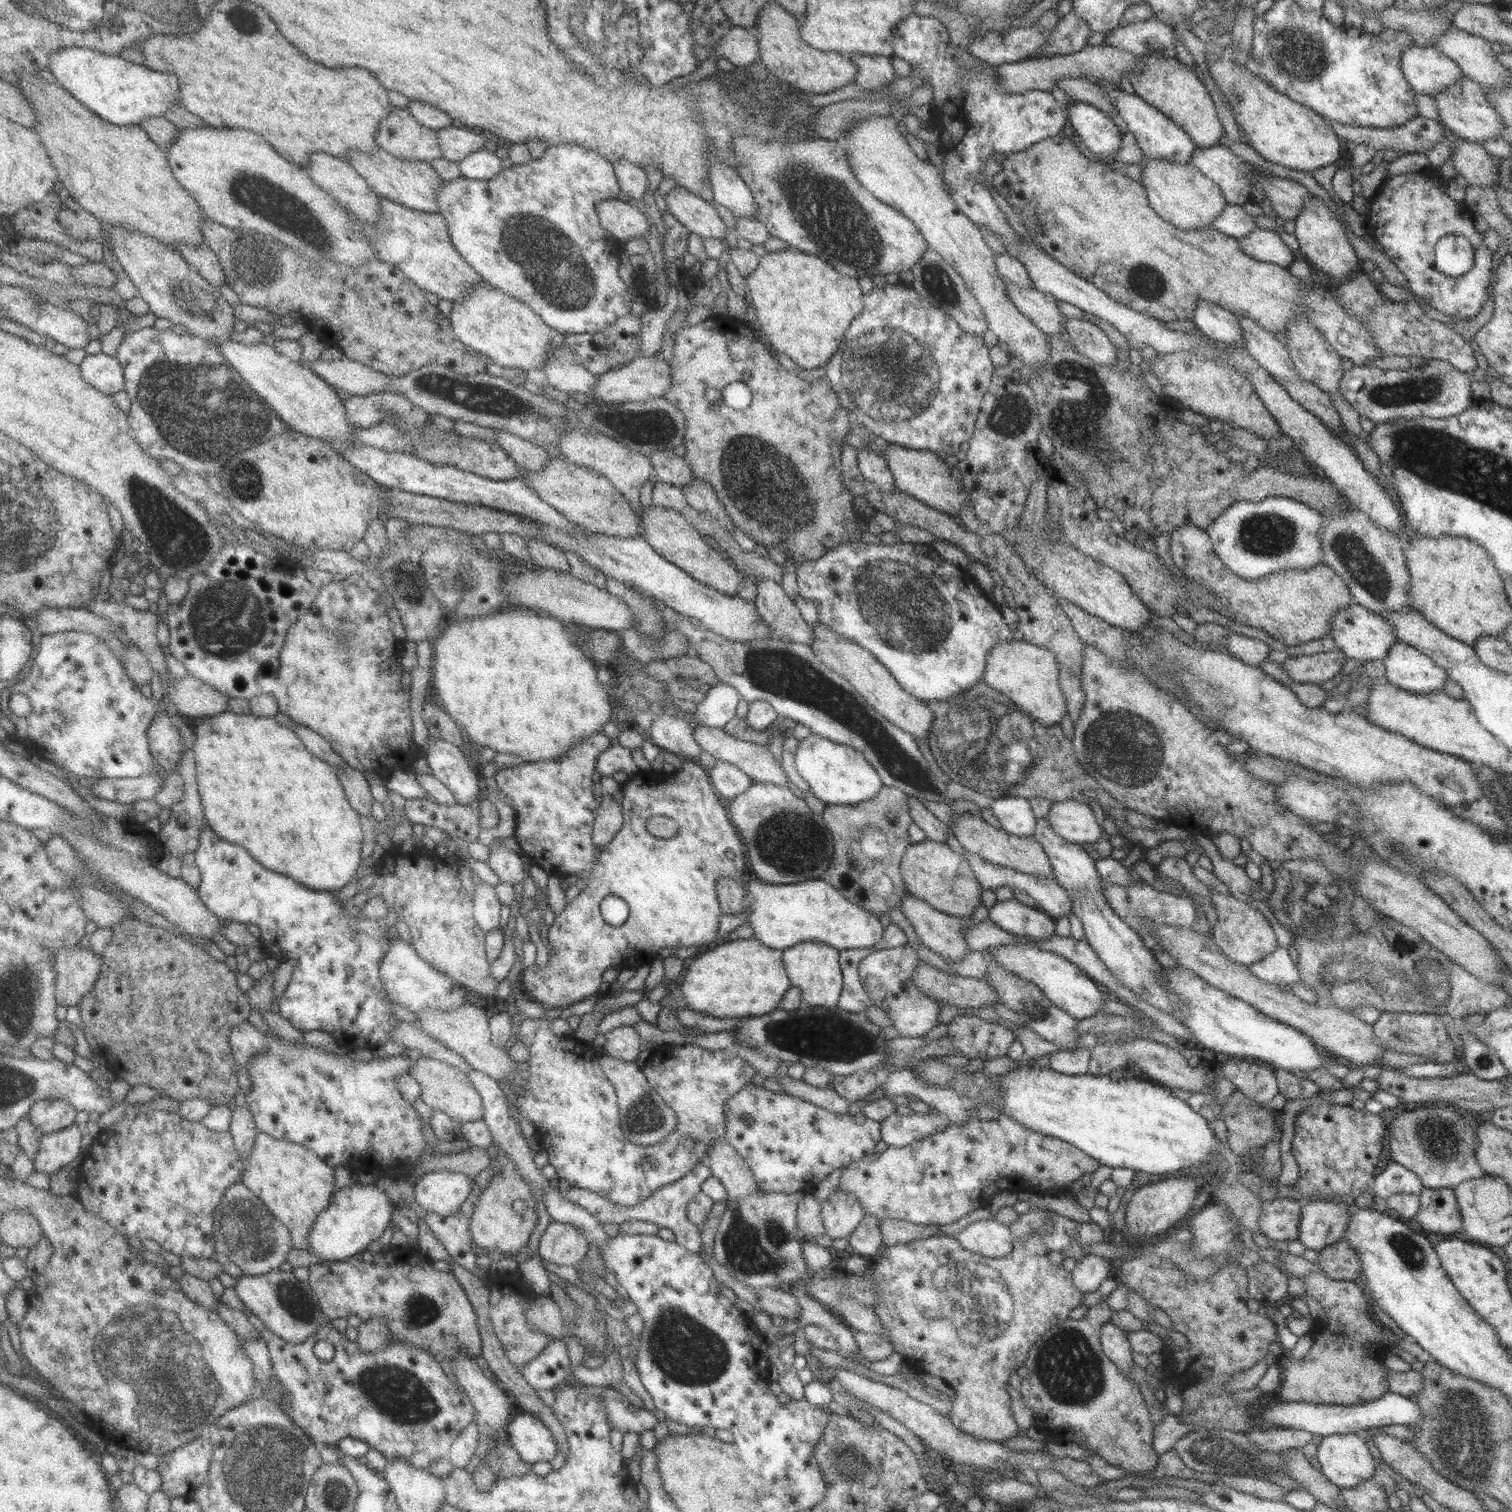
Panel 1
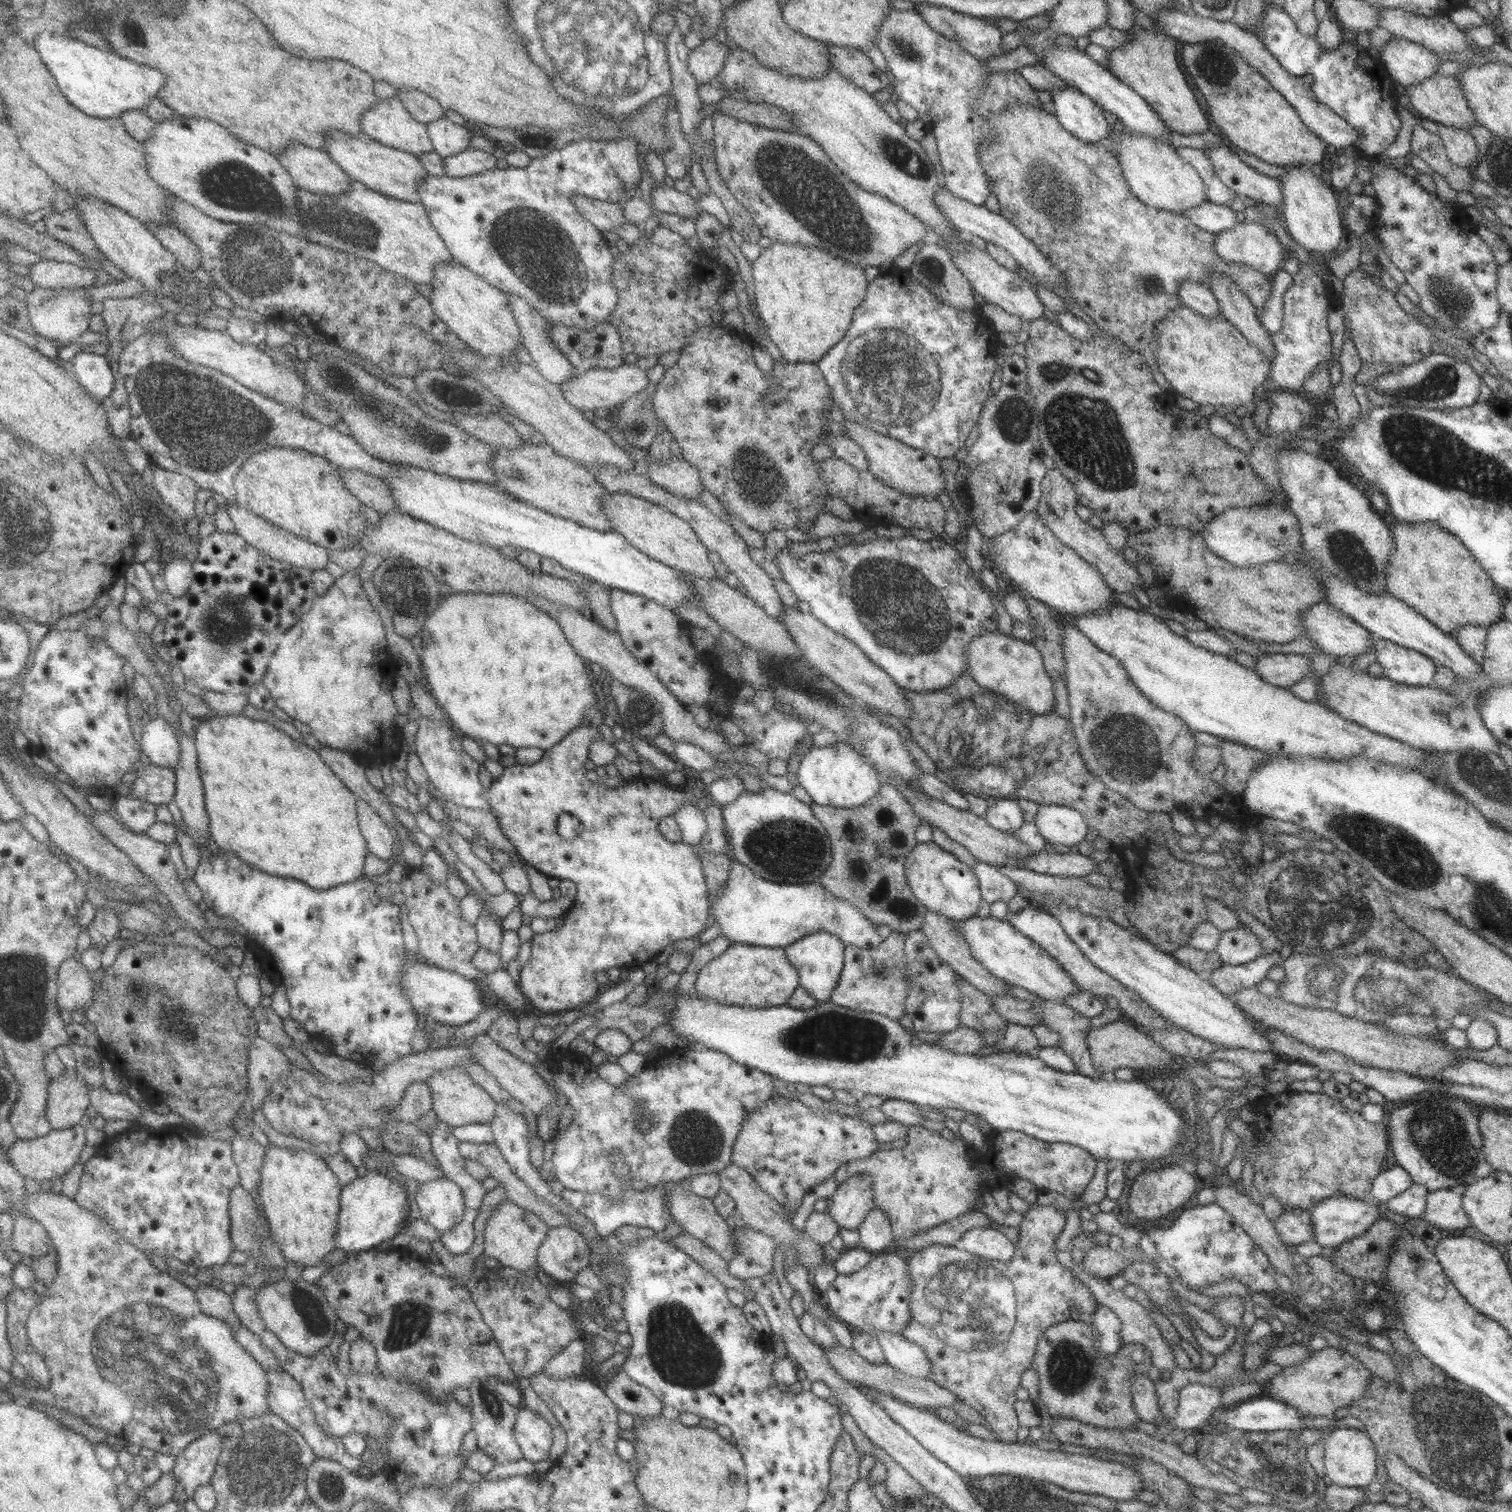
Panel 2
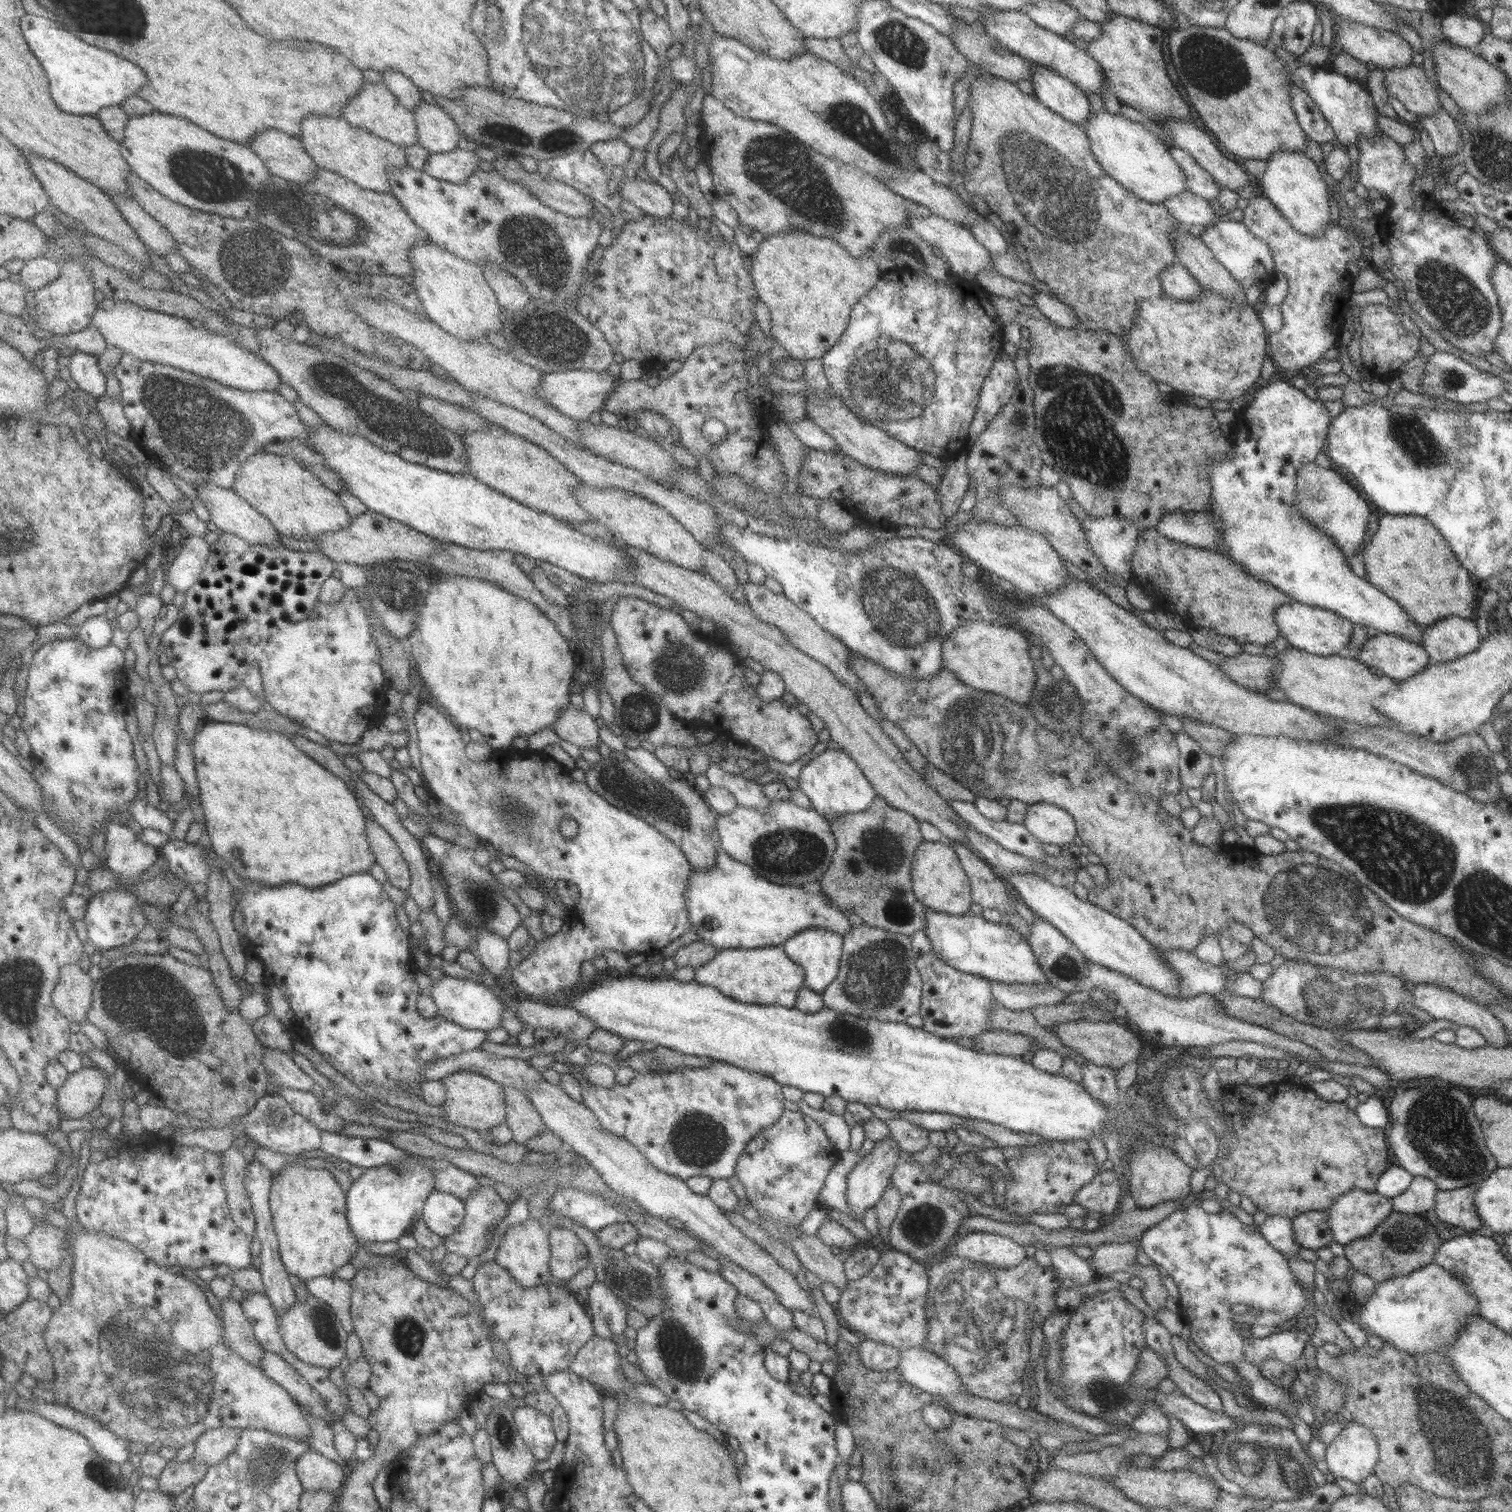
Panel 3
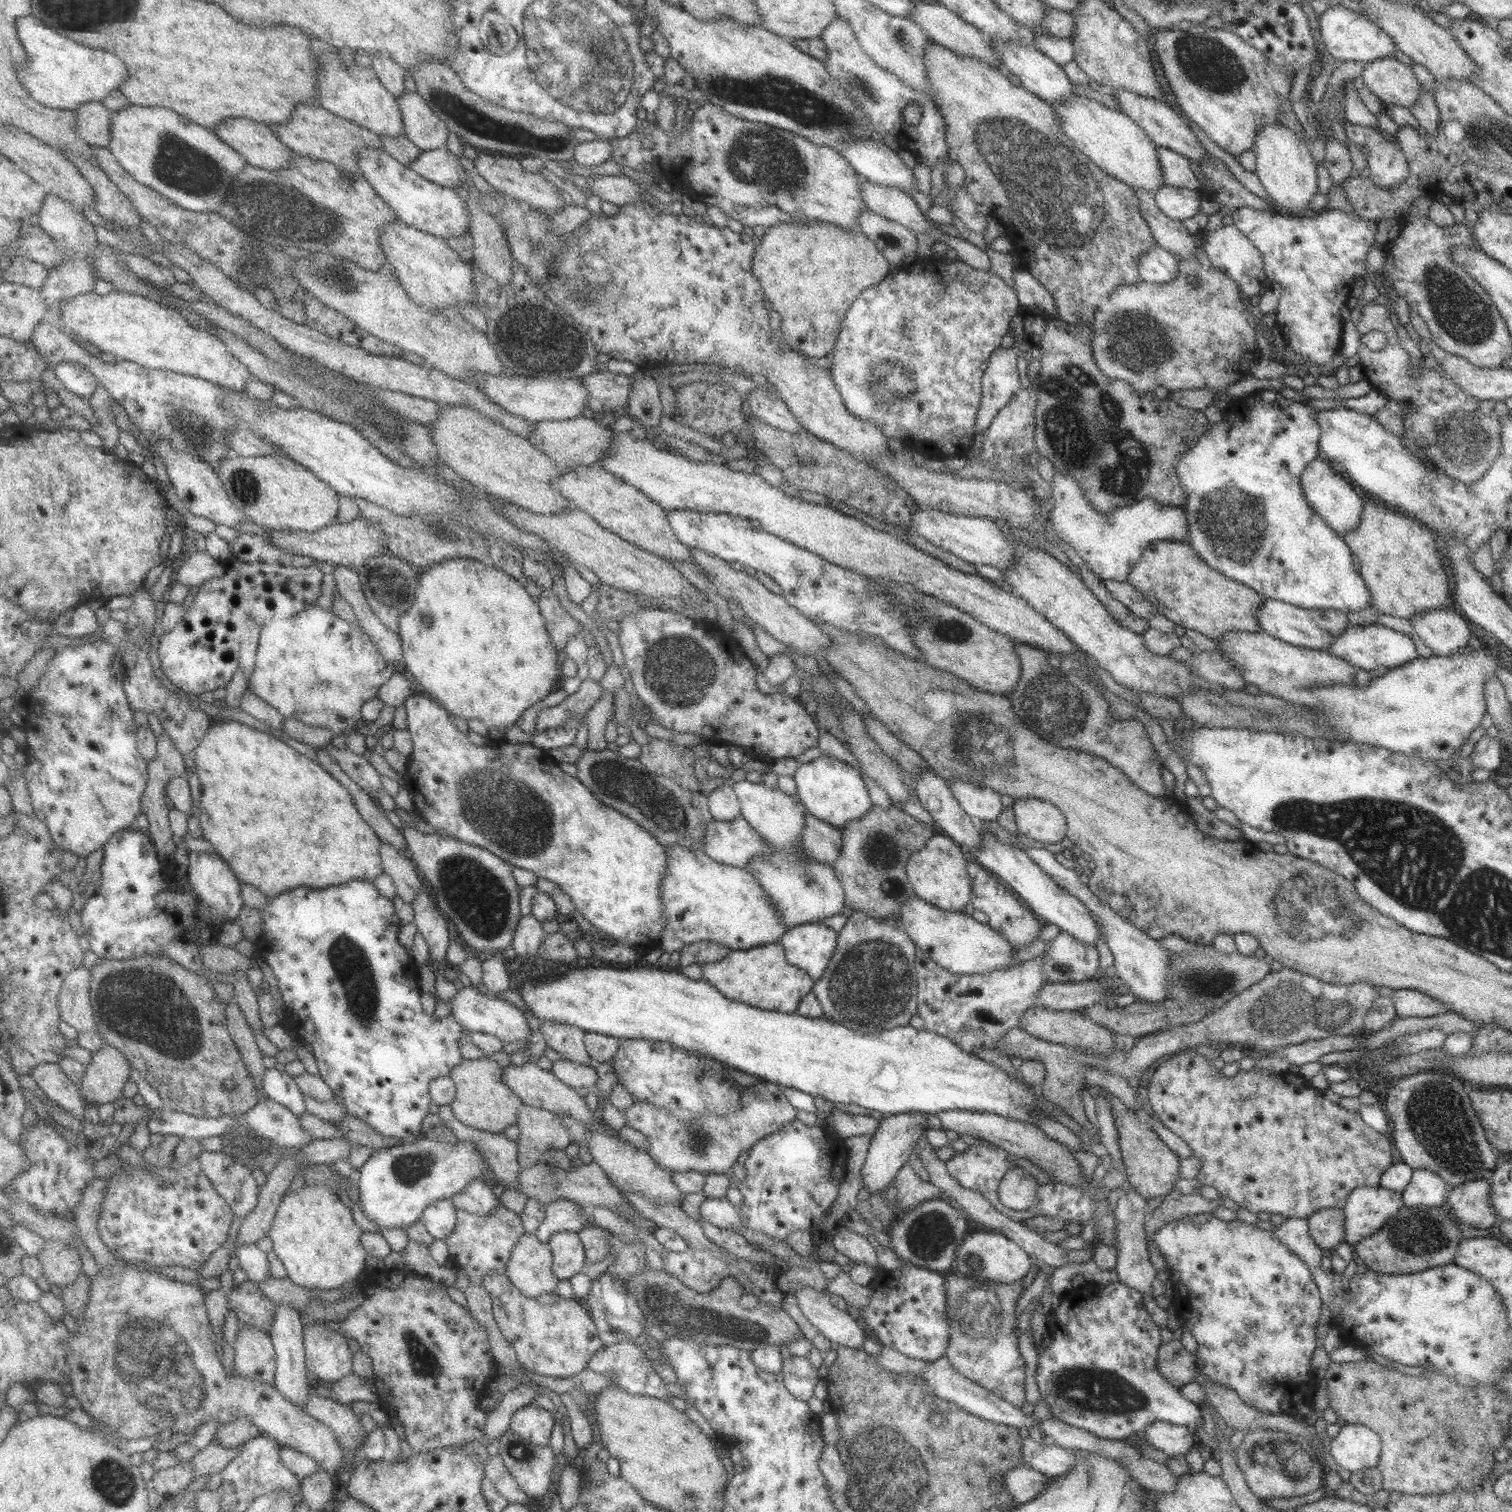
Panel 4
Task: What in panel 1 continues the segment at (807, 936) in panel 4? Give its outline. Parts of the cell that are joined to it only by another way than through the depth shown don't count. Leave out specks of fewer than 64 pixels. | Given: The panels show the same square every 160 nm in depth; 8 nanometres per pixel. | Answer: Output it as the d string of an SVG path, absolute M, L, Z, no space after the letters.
M804 941L783 951L783 963L792 986L801 990L803 1002L831 1009L839 1006L844 980L838 949L826 943Z

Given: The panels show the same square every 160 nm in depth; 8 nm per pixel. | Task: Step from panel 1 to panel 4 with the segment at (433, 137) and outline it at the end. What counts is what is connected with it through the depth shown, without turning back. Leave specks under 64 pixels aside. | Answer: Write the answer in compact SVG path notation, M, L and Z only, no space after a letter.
M311 35L313 39L313 54L317 54L321 69L319 70L319 100L321 105L338 116L359 122L362 126L378 134L406 135L405 113L397 95L385 85L373 66L349 67L341 57L342 49L335 44L322 40L319 36Z

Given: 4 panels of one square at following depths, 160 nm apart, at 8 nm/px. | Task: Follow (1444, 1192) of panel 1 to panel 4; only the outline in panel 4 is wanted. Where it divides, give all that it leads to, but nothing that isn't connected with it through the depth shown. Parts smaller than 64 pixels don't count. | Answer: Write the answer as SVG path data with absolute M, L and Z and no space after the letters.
M1480 1179L1451 1188L1446 1196L1446 1203L1451 1207L1449 1212L1464 1228L1468 1225L1474 1228L1490 1228L1498 1225L1496 1210L1491 1206L1490 1181Z

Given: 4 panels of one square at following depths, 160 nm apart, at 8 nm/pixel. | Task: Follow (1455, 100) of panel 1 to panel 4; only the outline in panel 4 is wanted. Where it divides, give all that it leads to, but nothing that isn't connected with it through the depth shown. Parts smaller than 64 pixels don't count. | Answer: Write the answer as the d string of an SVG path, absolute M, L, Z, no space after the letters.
M1394 56L1377 58L1366 63L1361 77L1365 86L1388 105L1410 108L1422 90L1412 66L1398 61Z

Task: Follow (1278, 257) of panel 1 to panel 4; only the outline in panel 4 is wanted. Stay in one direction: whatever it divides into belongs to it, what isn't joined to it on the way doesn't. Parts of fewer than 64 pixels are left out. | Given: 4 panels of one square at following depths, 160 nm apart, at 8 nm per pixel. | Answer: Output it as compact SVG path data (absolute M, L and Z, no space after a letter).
M1235 225L1222 226L1218 230L1204 231L1202 246L1213 266L1224 271L1231 280L1246 294L1254 297L1261 295L1264 289L1268 287L1267 274L1264 270L1264 262L1260 252L1254 244L1248 241L1244 234L1236 229Z

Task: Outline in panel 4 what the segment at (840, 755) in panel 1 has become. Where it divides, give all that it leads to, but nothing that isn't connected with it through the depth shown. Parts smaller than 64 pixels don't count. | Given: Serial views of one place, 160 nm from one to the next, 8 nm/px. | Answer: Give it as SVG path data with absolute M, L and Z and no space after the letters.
M824 755L813 762L800 765L793 780L796 782L797 796L804 803L807 812L839 829L852 820L862 818L874 805L860 773L835 757Z

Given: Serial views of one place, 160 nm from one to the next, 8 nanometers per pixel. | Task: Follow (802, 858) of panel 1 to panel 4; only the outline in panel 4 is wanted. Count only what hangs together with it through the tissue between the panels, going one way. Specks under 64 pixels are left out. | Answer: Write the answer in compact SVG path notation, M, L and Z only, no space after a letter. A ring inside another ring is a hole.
M807 813L798 844L807 857L833 867L842 851L842 831ZM742 816L730 822L712 819L705 829L703 852L716 862L744 869L750 859L774 852Z

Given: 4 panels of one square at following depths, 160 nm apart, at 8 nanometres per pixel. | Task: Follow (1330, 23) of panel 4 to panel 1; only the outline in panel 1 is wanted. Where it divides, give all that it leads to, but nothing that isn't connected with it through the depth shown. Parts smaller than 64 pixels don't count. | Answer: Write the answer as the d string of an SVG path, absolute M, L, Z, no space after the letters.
M1431 44L1410 45L1401 52L1401 69L1415 92L1434 96L1464 75L1462 69Z

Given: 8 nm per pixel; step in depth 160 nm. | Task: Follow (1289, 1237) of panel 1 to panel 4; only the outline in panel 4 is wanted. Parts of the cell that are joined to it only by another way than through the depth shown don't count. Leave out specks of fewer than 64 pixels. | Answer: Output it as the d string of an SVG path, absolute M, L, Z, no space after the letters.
M1326 1207L1319 1209L1307 1220L1310 1237L1320 1248L1335 1250L1345 1242L1344 1210Z

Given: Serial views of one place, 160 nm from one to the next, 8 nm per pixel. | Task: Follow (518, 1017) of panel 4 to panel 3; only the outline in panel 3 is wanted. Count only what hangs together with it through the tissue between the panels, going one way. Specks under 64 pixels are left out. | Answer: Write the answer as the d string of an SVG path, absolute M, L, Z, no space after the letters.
M444 976L443 979L434 984L430 995L438 1003L438 1014L465 1026L468 1030L484 1029L490 1032L504 1024L506 1003L498 998L496 992L483 984L479 978L474 981L472 979L464 980L464 978Z

